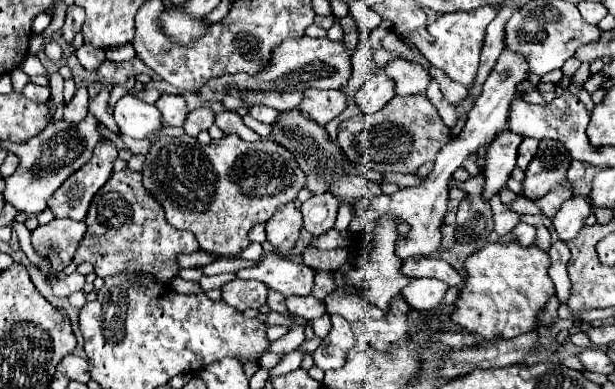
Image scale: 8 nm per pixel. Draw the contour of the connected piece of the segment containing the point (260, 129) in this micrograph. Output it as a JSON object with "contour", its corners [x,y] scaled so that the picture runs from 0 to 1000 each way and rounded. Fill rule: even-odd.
{"contour":[[[407,296],[397,298],[395,311],[398,321],[413,332],[426,355],[436,355],[441,344],[444,319],[433,319],[411,306]]]}

